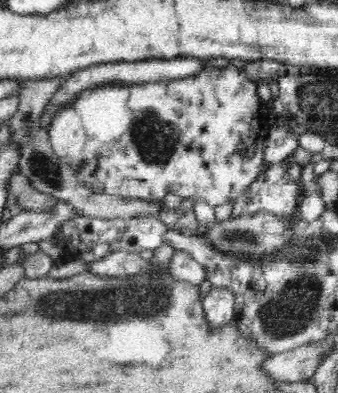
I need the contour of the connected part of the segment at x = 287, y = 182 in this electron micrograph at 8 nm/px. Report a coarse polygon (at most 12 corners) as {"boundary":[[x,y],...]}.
{"boundary":[[297,147],[271,164],[233,203],[232,218],[296,210],[300,186],[289,164],[304,167],[311,154]]}

